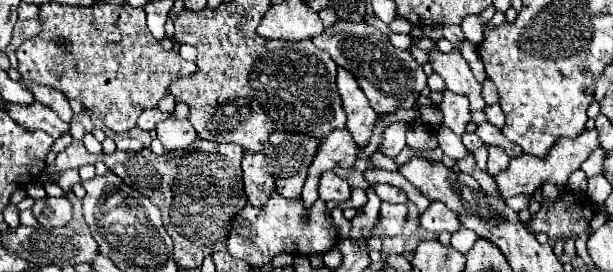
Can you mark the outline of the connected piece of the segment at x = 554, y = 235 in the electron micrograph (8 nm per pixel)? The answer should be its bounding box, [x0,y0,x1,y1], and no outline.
[527,188,595,242]

